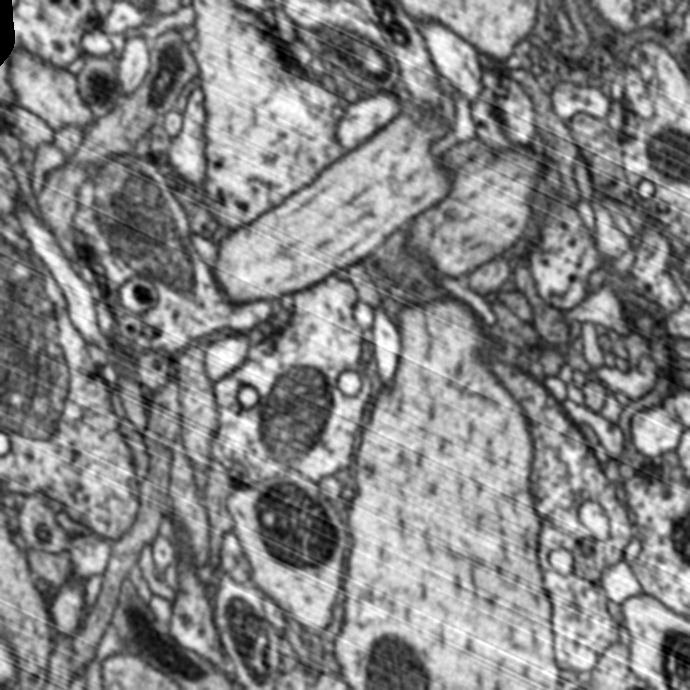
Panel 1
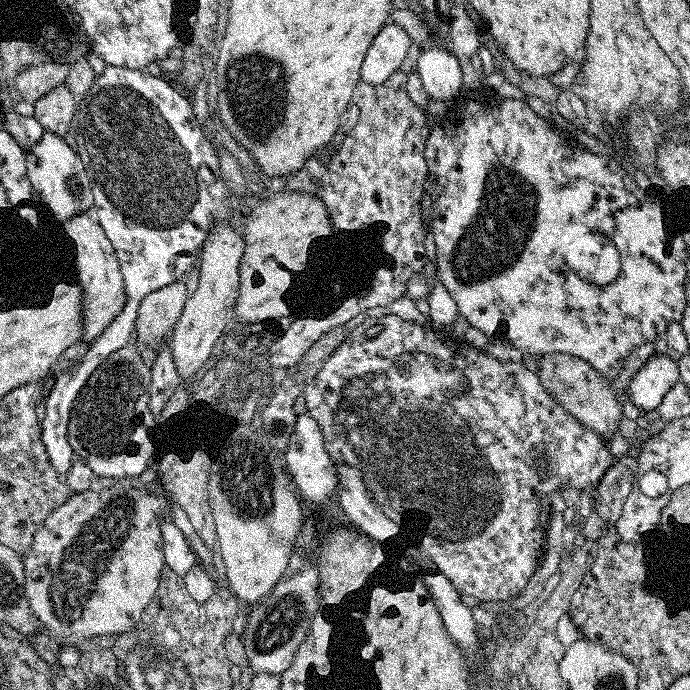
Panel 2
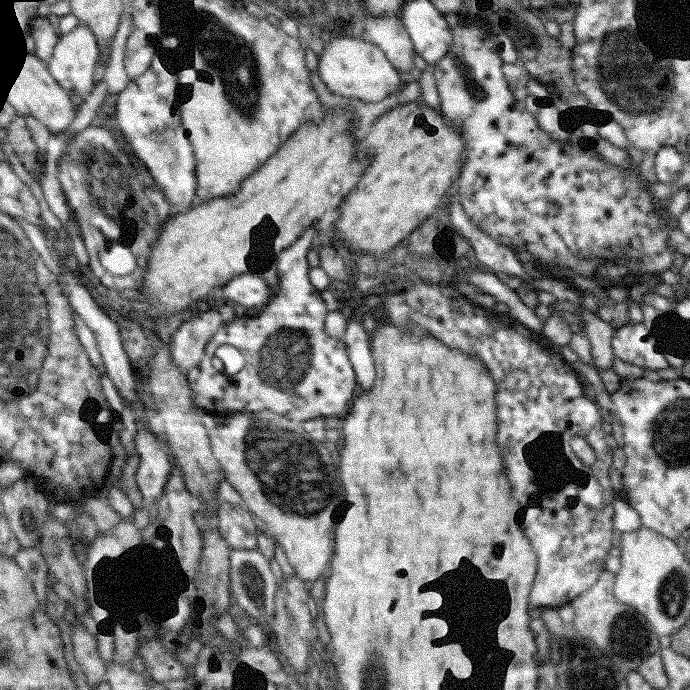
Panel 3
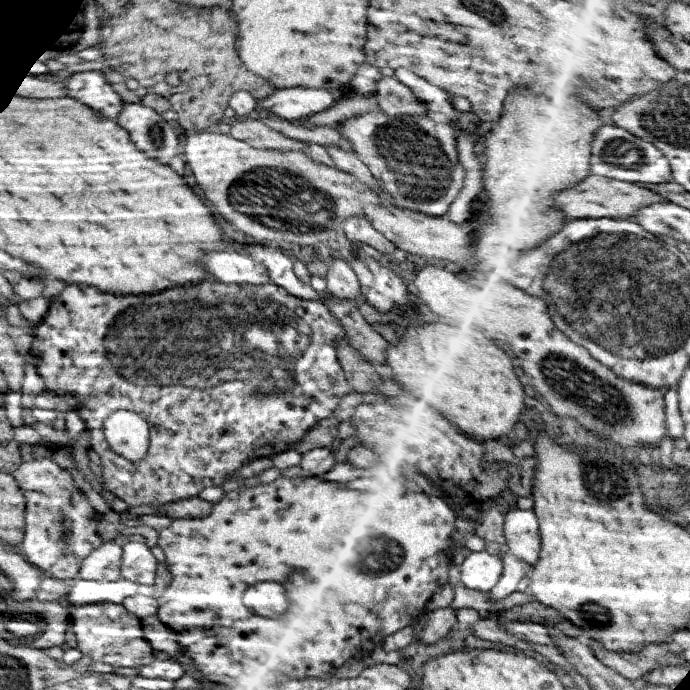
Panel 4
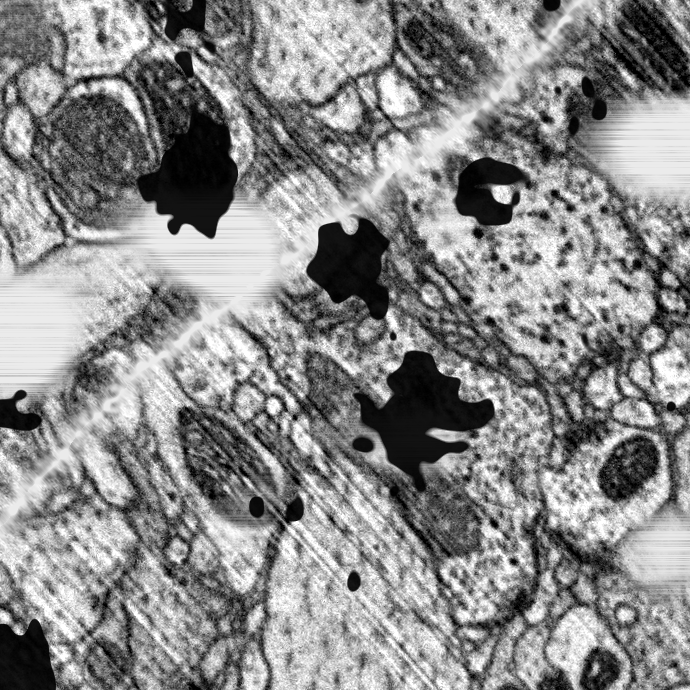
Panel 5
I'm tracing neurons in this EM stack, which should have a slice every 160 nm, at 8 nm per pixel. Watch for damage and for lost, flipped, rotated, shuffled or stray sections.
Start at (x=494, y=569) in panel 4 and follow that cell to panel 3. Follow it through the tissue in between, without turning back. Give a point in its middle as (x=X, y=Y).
(x=431, y=35)

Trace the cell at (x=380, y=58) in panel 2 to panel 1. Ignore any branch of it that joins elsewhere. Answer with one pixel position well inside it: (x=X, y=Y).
(x=362, y=118)

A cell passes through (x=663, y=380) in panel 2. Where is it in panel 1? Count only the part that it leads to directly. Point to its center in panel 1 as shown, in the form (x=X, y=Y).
(x=657, y=431)

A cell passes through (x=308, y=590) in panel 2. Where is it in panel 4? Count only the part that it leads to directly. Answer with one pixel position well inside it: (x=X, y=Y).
(x=153, y=135)

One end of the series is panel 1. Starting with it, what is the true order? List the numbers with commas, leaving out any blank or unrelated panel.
1, 3, 5, 4, 2

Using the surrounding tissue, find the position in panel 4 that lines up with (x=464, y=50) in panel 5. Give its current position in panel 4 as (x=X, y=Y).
(x=486, y=657)

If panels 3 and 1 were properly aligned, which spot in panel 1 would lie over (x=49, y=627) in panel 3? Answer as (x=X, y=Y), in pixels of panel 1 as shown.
(x=52, y=645)

